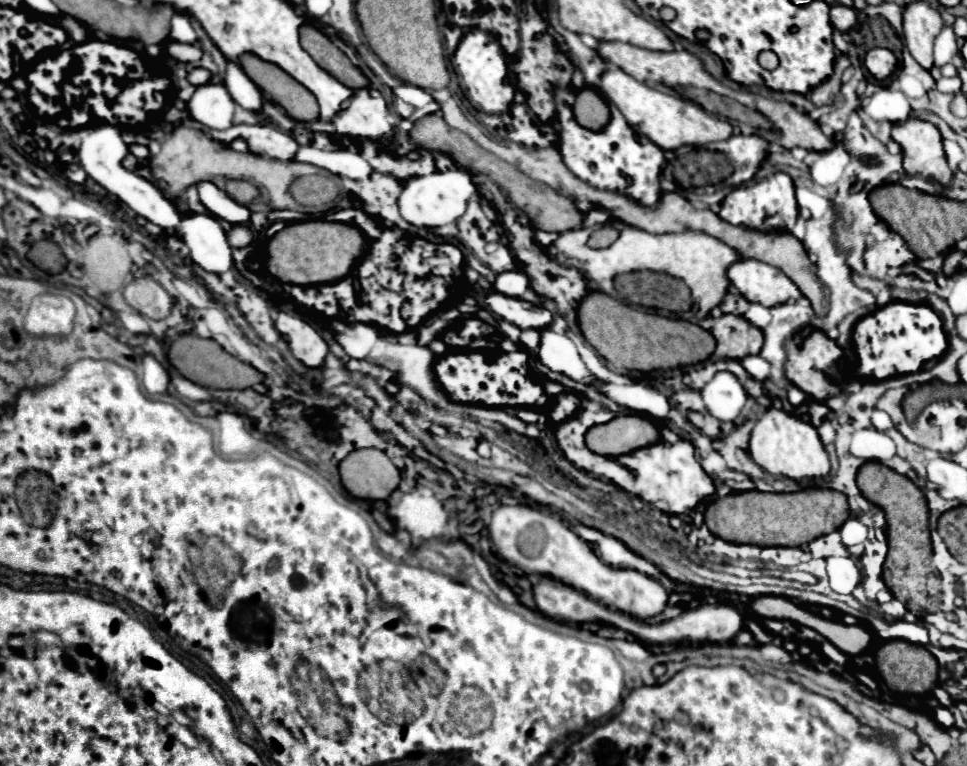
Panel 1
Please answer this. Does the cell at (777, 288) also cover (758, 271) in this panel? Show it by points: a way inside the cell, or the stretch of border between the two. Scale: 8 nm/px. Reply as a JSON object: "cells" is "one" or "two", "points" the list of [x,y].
{"cells":"one","points":[[766,278]]}

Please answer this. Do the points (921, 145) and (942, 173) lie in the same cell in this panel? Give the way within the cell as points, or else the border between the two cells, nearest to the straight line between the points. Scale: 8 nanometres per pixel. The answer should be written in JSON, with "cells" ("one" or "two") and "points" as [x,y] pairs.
{"cells":"one","points":[[930,161]]}

